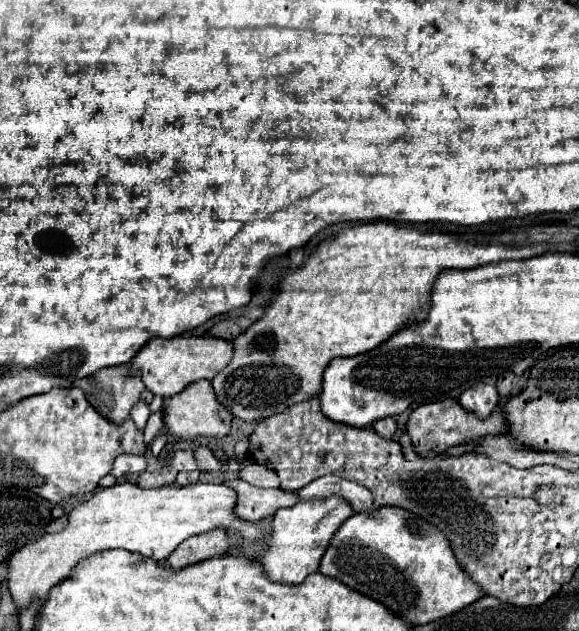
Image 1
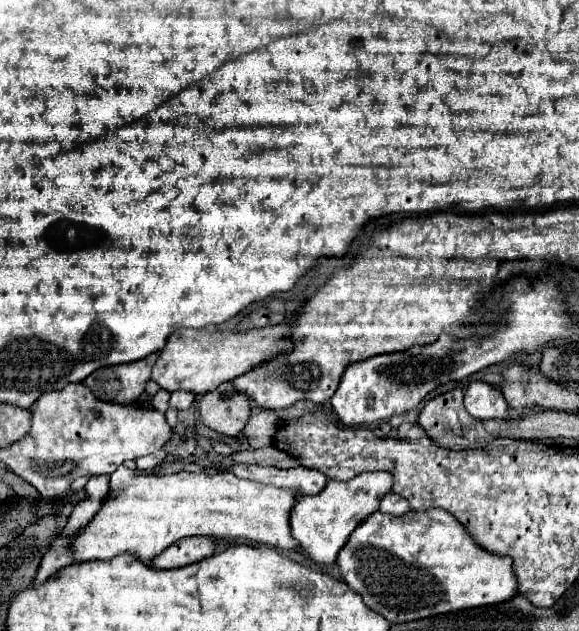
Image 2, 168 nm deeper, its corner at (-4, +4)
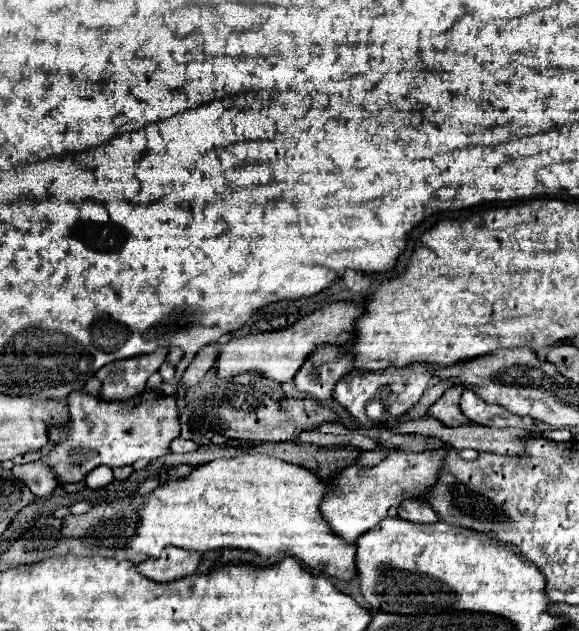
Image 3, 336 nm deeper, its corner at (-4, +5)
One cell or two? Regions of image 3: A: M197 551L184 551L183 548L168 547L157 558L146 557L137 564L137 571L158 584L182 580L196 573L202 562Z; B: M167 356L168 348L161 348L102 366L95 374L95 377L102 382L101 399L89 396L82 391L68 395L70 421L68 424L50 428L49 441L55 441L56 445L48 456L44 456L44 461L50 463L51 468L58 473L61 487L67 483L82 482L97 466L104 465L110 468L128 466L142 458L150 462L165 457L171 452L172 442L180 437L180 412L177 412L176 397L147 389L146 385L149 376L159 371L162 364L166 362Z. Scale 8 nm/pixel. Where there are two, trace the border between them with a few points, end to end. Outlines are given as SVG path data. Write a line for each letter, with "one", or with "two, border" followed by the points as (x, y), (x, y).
A: one
B: two, border (147, 389), (126, 400), (101, 399)

